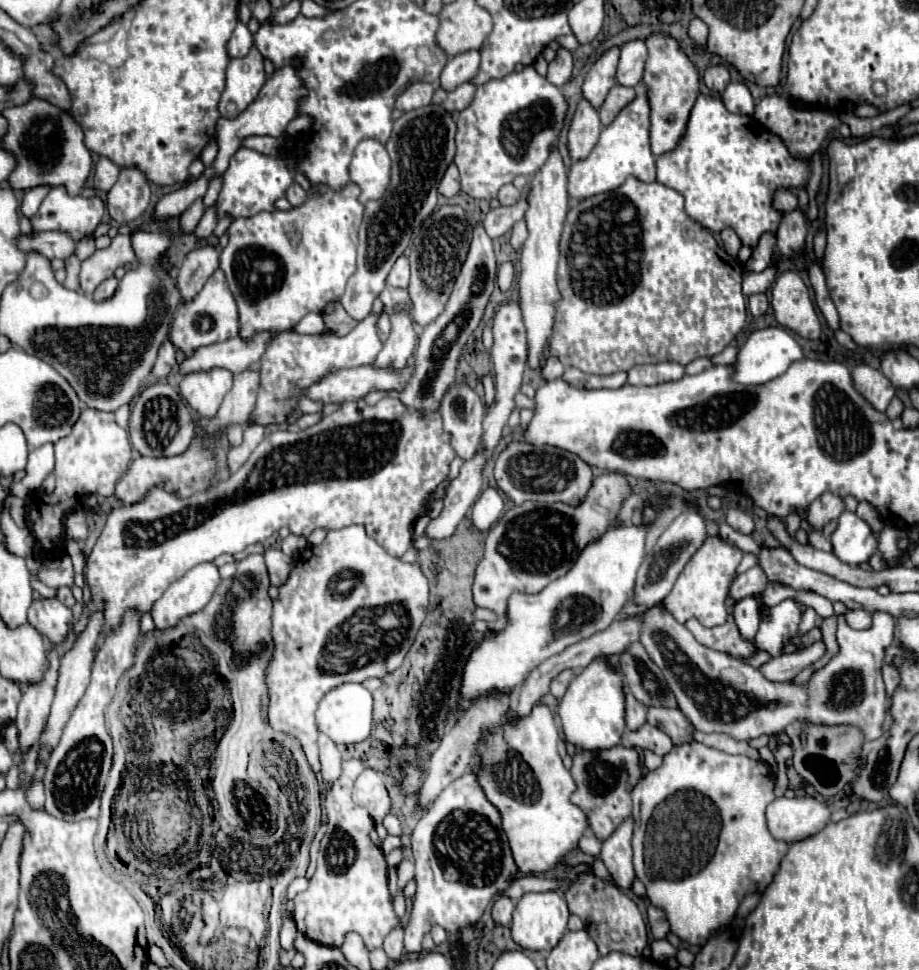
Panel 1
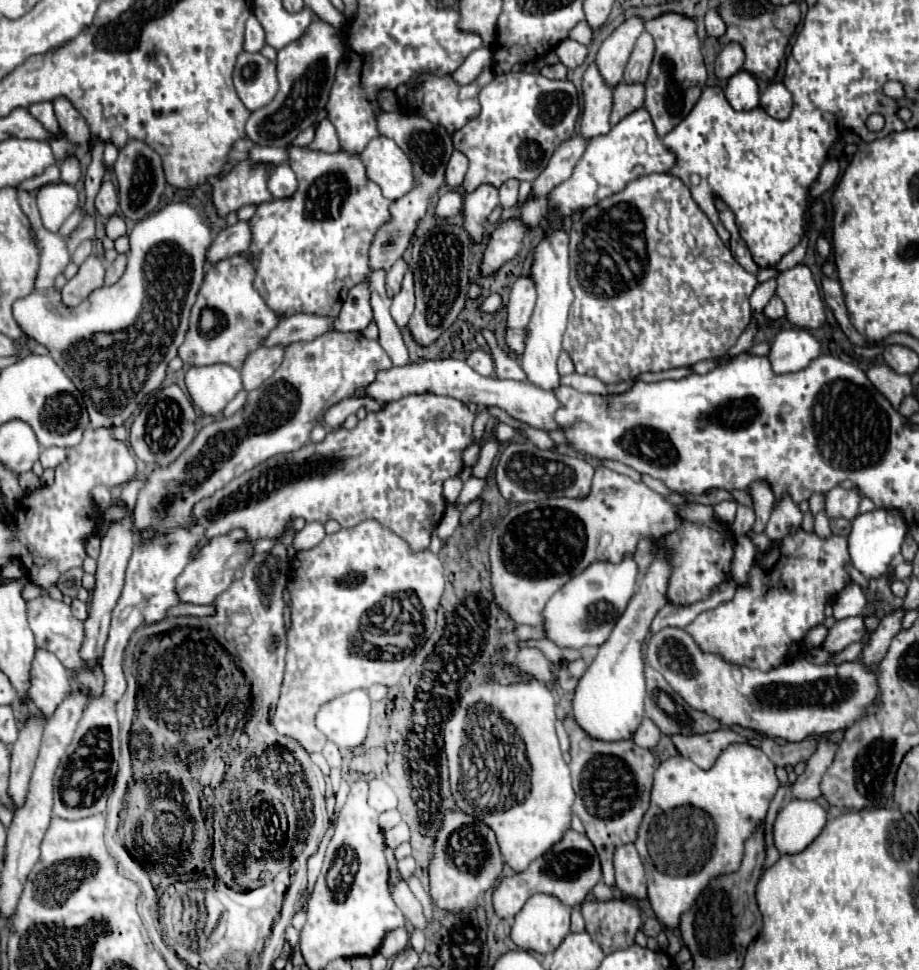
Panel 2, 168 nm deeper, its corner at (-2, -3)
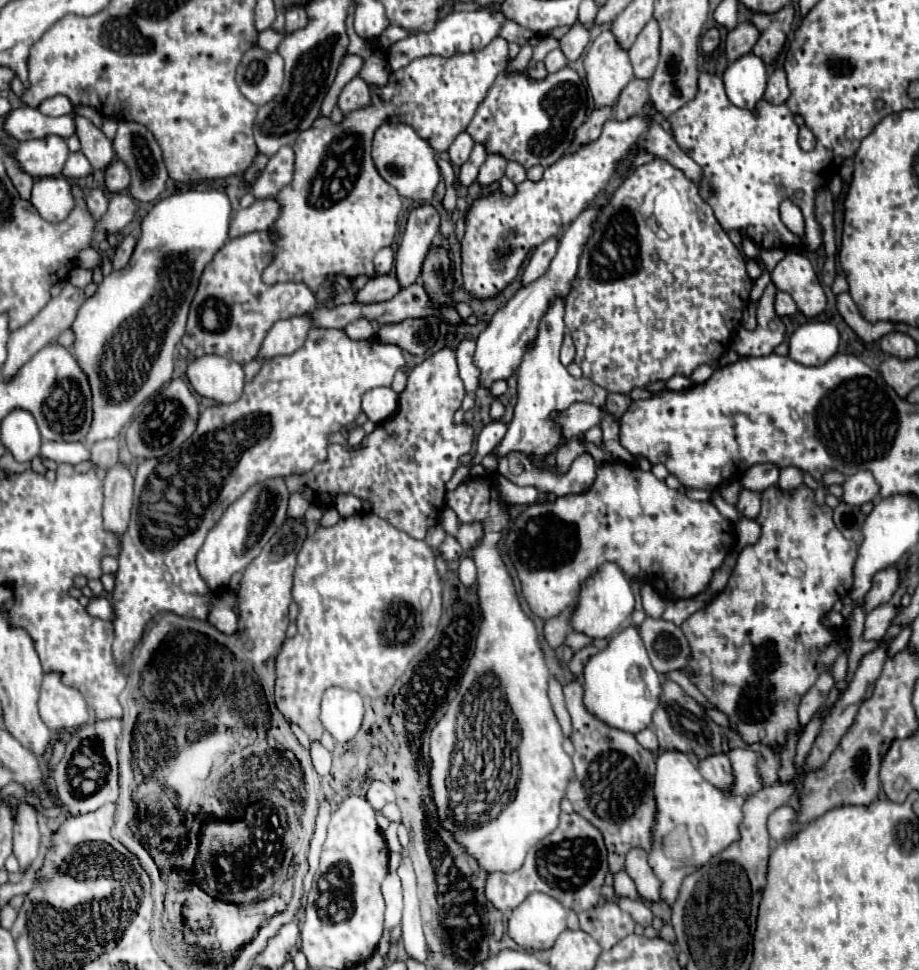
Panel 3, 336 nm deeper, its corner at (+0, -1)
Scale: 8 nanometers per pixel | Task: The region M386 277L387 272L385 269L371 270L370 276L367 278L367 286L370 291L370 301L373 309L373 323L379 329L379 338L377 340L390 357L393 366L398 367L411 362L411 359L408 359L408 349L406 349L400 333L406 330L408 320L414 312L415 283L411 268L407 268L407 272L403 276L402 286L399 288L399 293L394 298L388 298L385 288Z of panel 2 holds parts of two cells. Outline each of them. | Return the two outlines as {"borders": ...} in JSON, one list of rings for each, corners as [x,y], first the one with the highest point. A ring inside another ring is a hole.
{"borders":[[[[385,269],[371,270],[370,276],[367,278],[367,286],[373,309],[373,323],[379,329],[377,340],[390,357],[393,366],[398,367],[409,364],[411,359],[408,359],[408,349],[400,335],[403,330],[398,328],[391,315],[391,298],[388,298],[385,288],[386,277]]],[[[411,268],[403,276],[399,293],[391,298],[391,315],[398,328],[406,330],[408,320],[415,308],[415,283]]]]}

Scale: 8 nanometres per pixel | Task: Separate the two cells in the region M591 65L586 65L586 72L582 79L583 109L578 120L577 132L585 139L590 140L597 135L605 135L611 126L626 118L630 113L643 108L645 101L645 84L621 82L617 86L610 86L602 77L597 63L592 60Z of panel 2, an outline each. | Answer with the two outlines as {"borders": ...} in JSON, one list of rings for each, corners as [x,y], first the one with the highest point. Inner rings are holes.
{"borders":[[[[592,60],[586,65],[582,79],[583,109],[578,120],[577,132],[590,140],[610,131],[615,86],[610,86],[602,77],[597,63]]],[[[621,82],[615,86],[613,108],[610,117],[611,126],[626,118],[630,113],[643,108],[645,101],[645,84]]]]}

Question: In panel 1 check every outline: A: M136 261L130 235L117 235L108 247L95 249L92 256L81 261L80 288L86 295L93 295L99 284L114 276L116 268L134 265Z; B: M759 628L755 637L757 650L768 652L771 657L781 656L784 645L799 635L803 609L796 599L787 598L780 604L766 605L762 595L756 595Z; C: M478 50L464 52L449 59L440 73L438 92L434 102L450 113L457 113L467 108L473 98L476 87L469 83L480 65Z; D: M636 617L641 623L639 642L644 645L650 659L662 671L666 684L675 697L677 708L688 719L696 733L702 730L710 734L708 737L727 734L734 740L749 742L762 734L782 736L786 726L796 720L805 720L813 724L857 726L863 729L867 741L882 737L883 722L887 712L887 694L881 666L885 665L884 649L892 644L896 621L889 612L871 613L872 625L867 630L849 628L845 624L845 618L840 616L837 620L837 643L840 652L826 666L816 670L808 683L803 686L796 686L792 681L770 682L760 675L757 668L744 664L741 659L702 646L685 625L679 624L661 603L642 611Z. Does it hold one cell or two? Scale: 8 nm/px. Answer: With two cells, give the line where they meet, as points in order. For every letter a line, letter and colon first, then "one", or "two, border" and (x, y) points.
A: one
B: one
C: two, border (468, 83), (461, 83), (454, 89), (440, 90)
D: one

